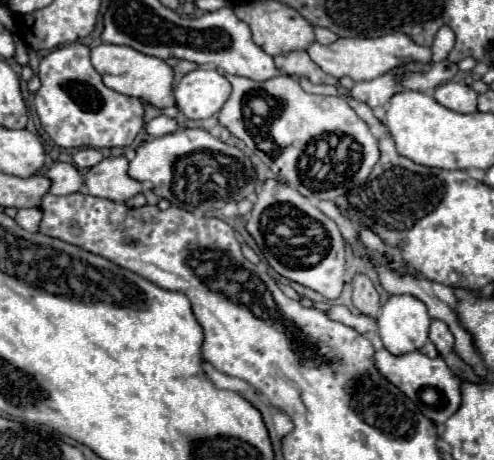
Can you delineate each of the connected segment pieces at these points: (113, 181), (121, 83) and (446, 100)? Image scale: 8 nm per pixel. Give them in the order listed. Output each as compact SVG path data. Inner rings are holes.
M124 156L104 158L84 174L86 194L124 202L142 190L142 184L128 176L128 160Z
M100 44L90 50L90 60L96 72L102 76L102 82L120 94L136 96L142 102L150 102L158 108L174 104L172 96L172 80L174 70L160 58L142 54L138 50L132 50L130 46L116 46L116 44Z
M446 82L438 88L434 88L434 98L454 110L454 112L462 112L462 114L472 114L478 110L478 94L466 86L466 84L460 84L460 82Z

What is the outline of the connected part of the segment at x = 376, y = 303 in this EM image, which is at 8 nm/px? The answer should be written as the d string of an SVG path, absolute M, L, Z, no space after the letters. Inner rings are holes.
M354 276L354 292L352 292L352 300L354 300L354 306L364 314L364 316L370 316L370 318L378 318L380 316L380 298L378 298L378 292L372 284L372 280L368 276Z

